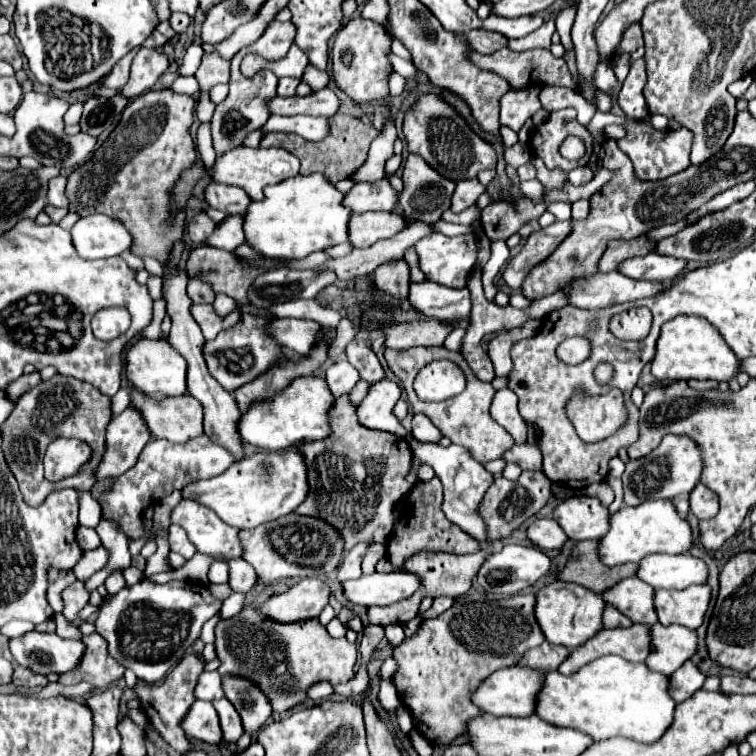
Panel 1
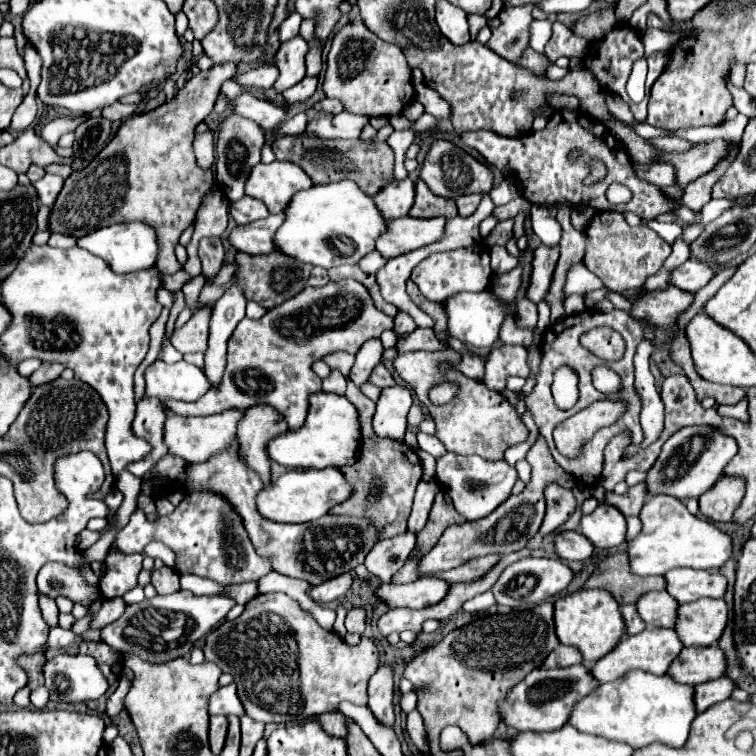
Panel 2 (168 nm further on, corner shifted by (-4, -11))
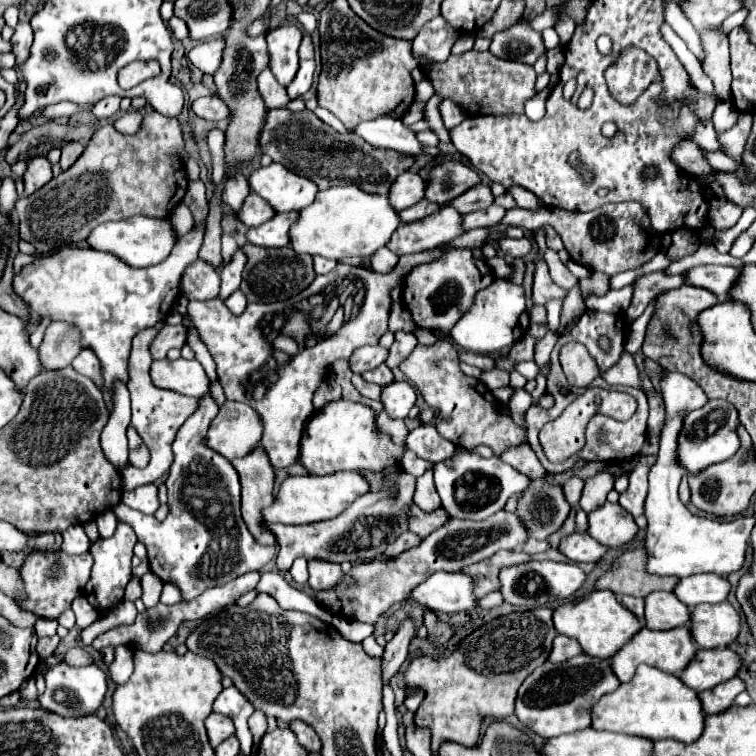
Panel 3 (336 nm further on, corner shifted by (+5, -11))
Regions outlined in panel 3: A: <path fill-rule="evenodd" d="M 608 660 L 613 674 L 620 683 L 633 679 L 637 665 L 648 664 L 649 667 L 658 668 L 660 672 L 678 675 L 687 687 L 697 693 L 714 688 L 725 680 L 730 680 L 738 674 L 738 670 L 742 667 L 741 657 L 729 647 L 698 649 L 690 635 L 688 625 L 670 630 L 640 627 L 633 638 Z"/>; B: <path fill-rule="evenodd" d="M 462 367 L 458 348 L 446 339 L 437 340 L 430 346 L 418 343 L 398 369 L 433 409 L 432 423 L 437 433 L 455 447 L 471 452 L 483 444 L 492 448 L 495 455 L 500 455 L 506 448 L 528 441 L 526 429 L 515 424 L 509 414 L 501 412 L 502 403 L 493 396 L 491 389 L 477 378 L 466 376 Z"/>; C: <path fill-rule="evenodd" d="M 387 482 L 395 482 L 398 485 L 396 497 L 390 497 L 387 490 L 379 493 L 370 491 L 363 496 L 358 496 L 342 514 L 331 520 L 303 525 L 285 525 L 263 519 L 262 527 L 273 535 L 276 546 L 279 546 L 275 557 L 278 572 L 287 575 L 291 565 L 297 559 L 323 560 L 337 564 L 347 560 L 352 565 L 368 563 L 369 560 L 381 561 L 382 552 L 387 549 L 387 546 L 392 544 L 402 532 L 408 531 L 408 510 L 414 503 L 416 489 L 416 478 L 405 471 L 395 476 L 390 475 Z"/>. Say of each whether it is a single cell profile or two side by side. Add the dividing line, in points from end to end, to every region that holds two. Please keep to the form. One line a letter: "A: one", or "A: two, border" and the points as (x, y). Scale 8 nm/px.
A: two, border (698, 649), (688, 662), (678, 675)
B: one
C: one

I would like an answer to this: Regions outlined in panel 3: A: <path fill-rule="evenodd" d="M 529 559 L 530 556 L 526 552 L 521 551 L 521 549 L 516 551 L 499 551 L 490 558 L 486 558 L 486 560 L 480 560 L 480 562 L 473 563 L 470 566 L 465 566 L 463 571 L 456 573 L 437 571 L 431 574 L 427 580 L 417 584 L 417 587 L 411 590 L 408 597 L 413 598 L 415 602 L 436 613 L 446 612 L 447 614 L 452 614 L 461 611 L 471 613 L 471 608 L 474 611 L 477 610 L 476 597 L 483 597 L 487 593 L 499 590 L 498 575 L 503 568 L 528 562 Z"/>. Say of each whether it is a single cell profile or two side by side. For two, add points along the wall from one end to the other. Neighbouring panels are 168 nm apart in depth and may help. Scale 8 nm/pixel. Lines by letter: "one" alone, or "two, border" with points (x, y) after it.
A: two, border (461, 572), (465, 573), (472, 582), (472, 591), (475, 597)

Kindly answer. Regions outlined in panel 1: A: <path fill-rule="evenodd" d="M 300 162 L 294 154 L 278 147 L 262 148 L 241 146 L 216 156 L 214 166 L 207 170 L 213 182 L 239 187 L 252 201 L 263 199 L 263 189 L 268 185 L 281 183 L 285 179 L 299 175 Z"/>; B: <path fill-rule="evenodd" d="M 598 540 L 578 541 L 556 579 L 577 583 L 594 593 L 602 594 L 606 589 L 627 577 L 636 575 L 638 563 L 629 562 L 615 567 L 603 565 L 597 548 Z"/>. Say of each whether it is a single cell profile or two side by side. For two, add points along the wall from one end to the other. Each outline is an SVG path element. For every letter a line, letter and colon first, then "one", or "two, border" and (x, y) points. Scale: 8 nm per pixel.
A: one
B: one

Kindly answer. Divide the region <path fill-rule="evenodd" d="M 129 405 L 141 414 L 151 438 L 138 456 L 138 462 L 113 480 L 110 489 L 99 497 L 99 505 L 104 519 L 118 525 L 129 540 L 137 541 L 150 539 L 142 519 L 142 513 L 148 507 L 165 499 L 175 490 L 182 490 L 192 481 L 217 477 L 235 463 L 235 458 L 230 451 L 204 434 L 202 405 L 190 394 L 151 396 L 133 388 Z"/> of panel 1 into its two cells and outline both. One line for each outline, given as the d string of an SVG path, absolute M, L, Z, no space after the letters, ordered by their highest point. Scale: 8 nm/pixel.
M133 388L130 393L130 408L138 410L152 439L167 439L172 443L185 444L204 434L202 405L190 394L179 396L151 396Z
M206 434L186 441L185 444L172 443L167 439L150 438L138 456L138 462L121 477L113 480L110 489L99 497L102 517L118 525L131 541L150 539L142 519L142 513L148 507L165 499L175 490L182 490L192 481L217 477L228 470L233 463L235 458L231 456L230 451L210 440Z

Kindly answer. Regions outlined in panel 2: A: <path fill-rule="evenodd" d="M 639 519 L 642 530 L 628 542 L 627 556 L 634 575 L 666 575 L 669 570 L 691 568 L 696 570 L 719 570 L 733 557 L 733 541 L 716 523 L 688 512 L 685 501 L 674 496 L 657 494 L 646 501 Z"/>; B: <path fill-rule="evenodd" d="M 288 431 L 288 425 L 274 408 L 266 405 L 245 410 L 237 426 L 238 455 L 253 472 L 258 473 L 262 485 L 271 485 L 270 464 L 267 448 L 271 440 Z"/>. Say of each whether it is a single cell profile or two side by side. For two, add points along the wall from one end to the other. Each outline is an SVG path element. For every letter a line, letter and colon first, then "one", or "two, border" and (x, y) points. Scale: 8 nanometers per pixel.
A: one
B: one

